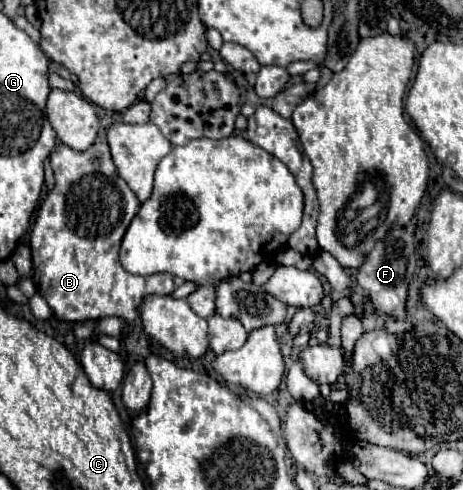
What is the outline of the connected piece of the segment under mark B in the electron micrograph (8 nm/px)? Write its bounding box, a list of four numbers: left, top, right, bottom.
[31,141,175,333]

